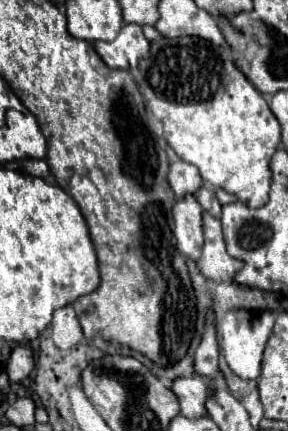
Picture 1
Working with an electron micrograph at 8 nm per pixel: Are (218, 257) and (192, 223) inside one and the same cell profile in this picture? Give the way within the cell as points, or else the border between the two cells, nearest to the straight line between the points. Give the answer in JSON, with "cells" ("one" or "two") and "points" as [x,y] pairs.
{"cells":"two","points":[[197,263],[197,261],[199,261],[200,259],[204,245],[204,235],[202,226],[202,214],[204,212]]}

